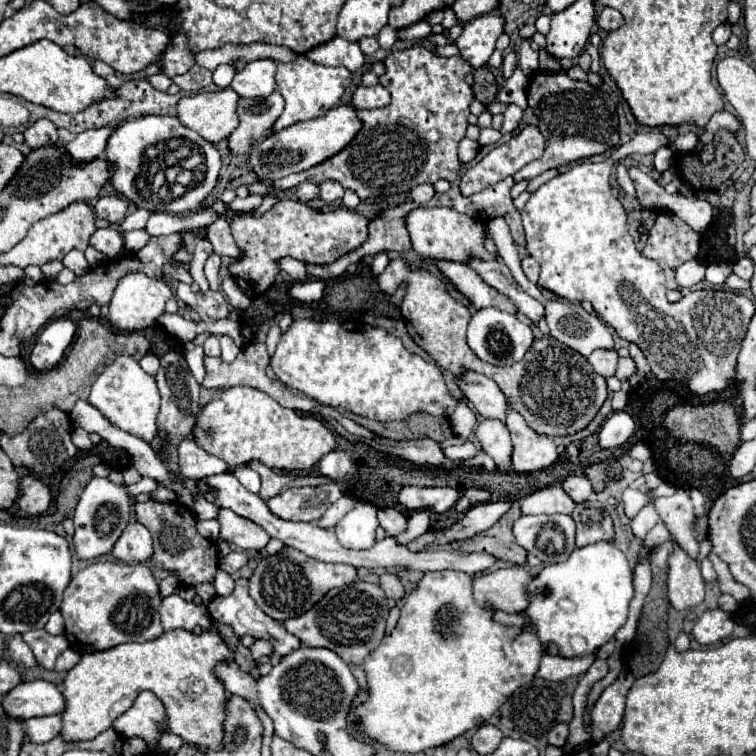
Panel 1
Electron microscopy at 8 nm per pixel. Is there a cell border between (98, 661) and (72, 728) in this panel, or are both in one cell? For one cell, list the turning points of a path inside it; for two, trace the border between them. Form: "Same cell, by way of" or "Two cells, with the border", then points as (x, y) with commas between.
Same cell, by way of (77, 729)

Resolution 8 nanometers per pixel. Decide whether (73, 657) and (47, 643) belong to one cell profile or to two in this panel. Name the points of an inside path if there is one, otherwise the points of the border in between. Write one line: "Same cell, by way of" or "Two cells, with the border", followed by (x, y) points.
Two cells, with the border (55, 669), (57, 658), (61, 655), (61, 652), (64, 652), (65, 650), (67, 650), (67, 648), (70, 647)

